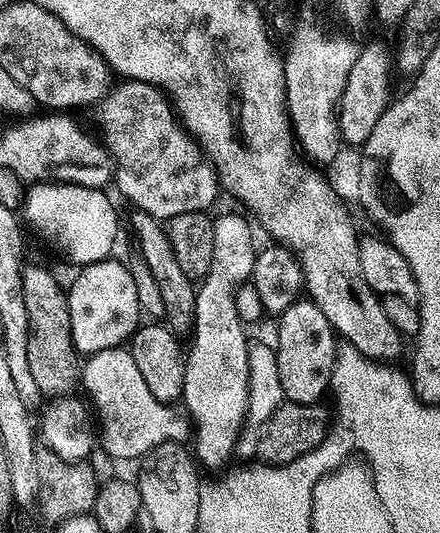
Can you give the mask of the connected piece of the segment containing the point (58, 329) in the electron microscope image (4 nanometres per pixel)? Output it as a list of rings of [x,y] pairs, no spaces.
[[[26,265],[21,271],[23,300],[29,317],[29,359],[31,376],[39,384],[42,395],[69,396],[79,386],[79,355],[73,346],[69,300],[63,286],[49,270]]]

